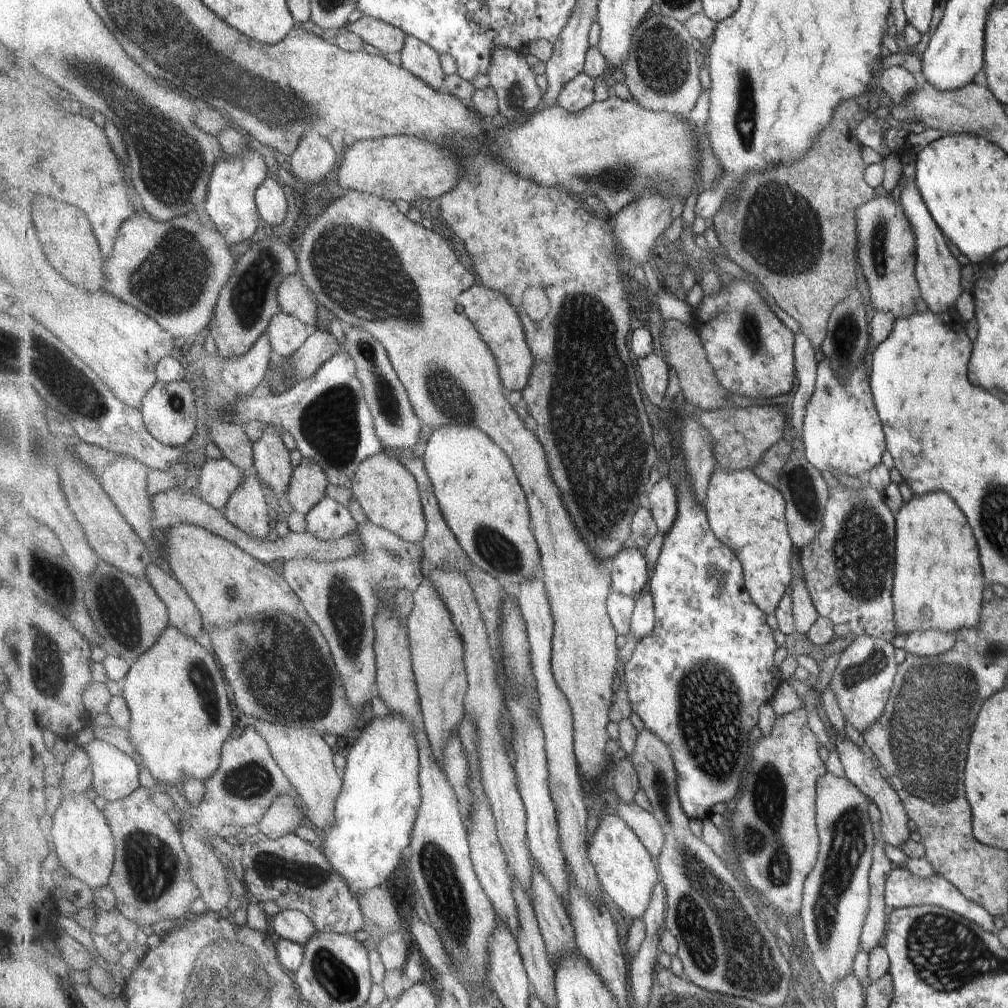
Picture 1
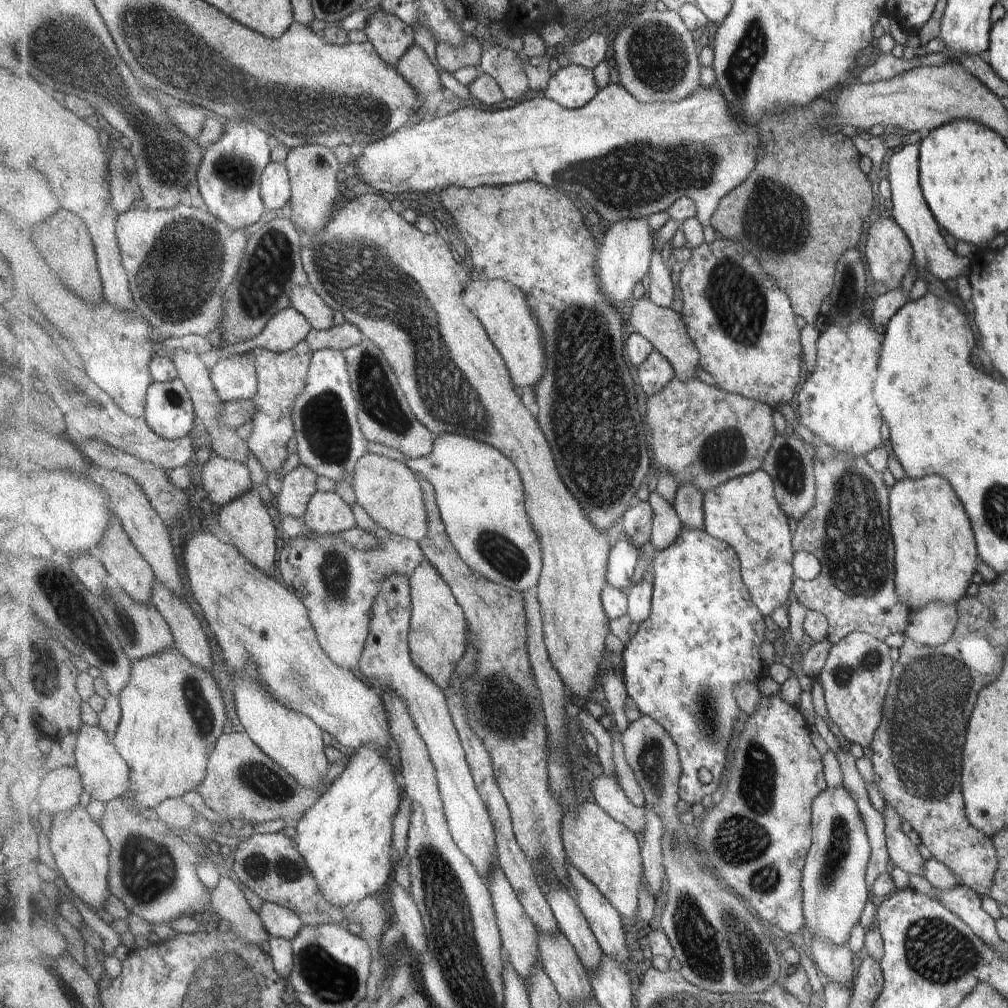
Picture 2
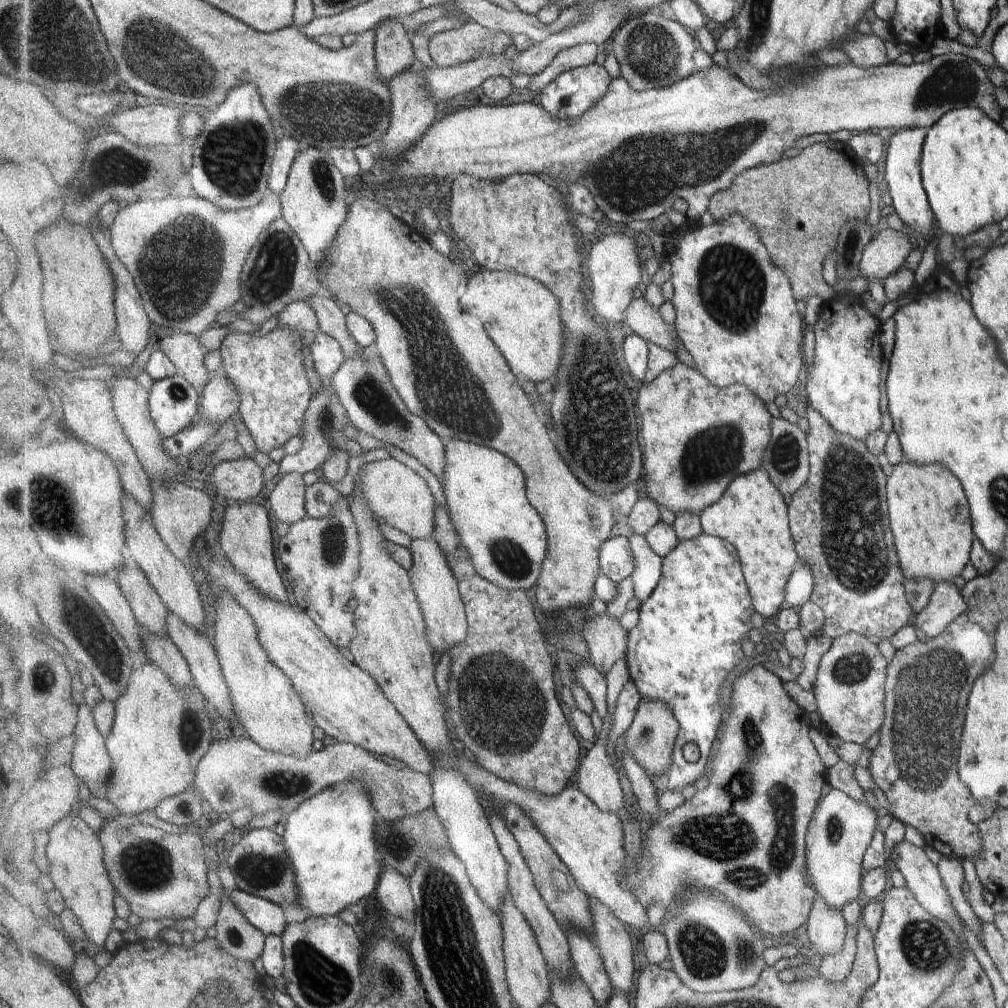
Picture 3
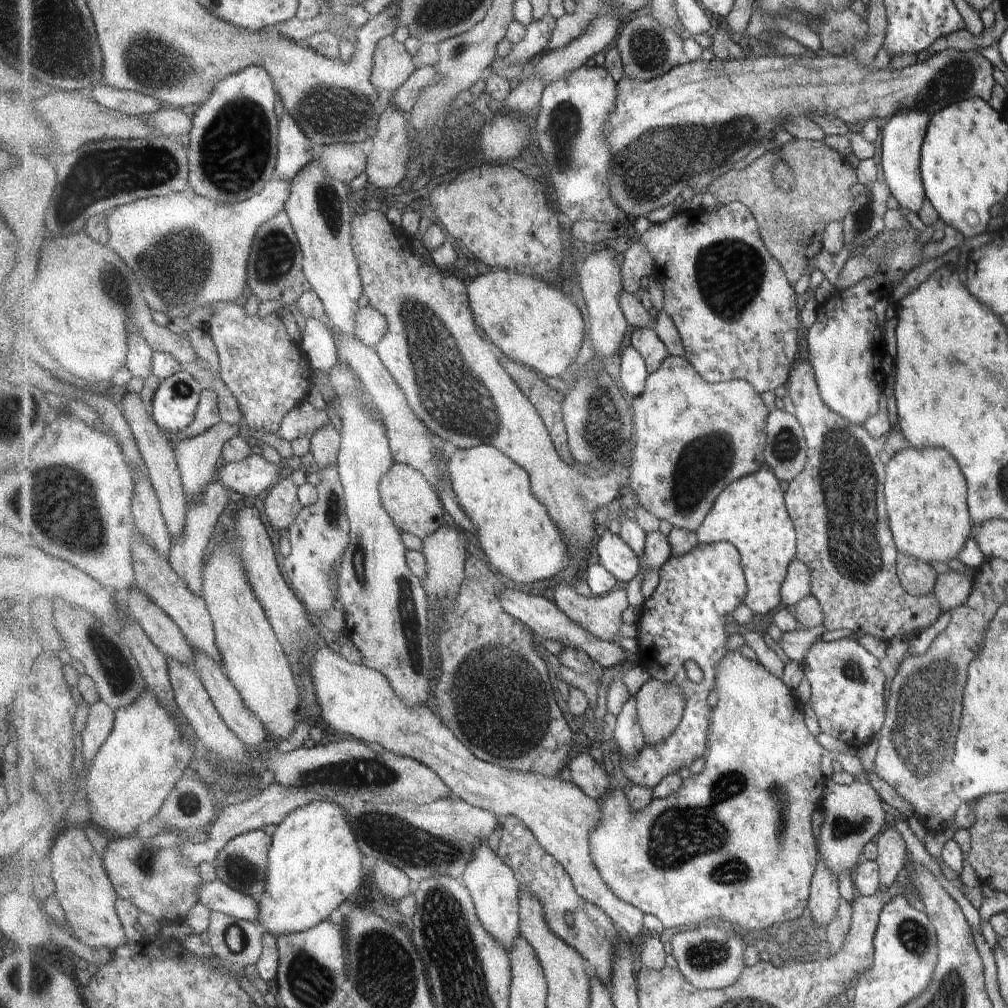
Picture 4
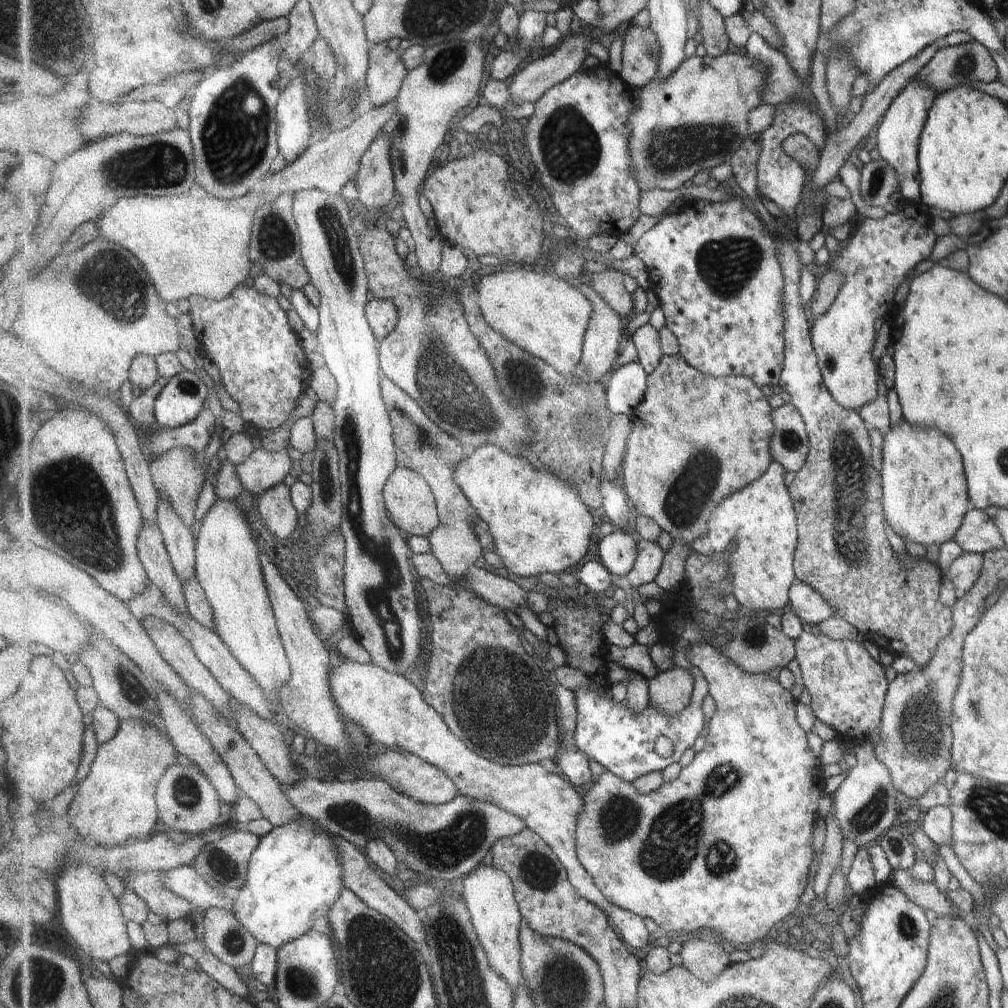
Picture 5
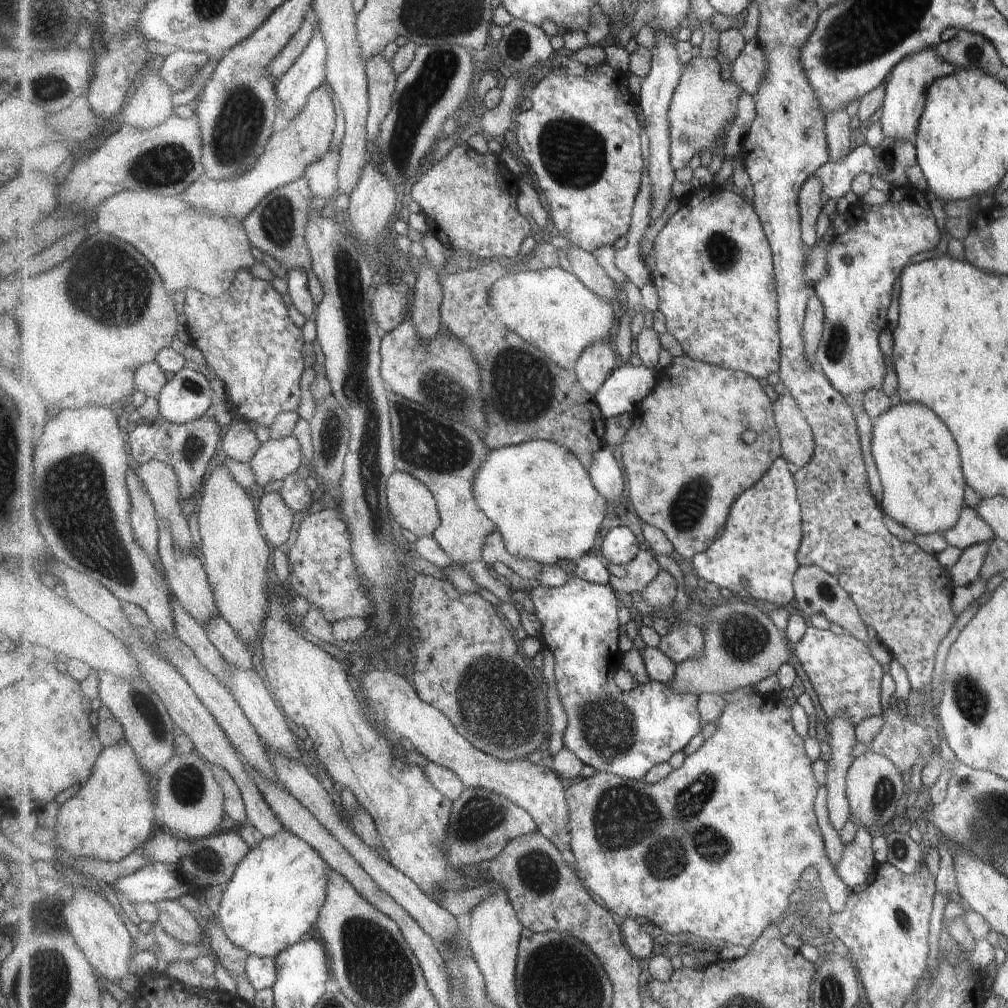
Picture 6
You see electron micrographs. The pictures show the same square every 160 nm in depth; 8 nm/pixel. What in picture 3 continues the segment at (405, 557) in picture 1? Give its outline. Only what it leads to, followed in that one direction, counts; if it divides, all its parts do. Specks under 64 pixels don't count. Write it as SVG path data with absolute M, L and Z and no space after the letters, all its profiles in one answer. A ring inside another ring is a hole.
M341 495L328 517L314 519L307 517L290 526L290 531L278 540L278 553L285 569L288 582L292 586L297 606L301 607L325 631L335 646L347 649L355 640L358 629L355 624L355 613L349 610L349 602L354 598L354 582L360 573L361 545L357 522L351 509L353 498Z

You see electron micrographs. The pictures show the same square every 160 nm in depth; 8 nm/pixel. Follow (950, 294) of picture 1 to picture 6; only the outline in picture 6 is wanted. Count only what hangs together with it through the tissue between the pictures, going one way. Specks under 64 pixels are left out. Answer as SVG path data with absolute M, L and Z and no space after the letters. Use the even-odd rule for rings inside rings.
M926 48L917 54L901 59L887 76L884 99L878 111L878 121L883 136L912 144L920 119L926 92L935 79L952 75L957 69L936 57L933 48Z

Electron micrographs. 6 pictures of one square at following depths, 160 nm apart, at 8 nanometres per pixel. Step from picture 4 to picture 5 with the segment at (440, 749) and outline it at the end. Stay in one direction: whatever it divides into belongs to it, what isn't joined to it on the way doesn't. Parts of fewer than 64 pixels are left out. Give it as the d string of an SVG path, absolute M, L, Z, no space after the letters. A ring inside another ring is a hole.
M353 661L342 662L341 666L335 664L330 674L331 688L335 696L335 702L339 702L339 708L343 710L343 716L361 724L363 726L363 735L367 736L367 741L374 741L385 745L388 749L394 750L397 746L407 753L415 753L427 762L434 764L441 770L444 770L458 786L458 789L469 798L479 799L485 802L495 803L503 810L509 811L514 815L519 815L526 822L526 825L534 830L541 838L545 839L547 844L555 851L559 860L566 866L566 872L574 887L583 898L589 899L597 905L602 911L607 911L611 915L623 938L628 945L633 948L645 948L649 944L649 930L643 922L641 915L635 914L630 910L617 906L614 902L603 894L603 891L597 886L595 879L589 874L589 871L583 866L578 857L578 816L584 811L584 798L577 793L576 787L563 776L547 772L545 766L539 763L528 765L502 765L493 762L491 759L483 758L482 755L472 751L470 747L460 739L447 726L442 715L435 707L428 703L424 694L419 692L415 684L411 684L407 676L398 675L391 671L375 666L373 663L364 665Z

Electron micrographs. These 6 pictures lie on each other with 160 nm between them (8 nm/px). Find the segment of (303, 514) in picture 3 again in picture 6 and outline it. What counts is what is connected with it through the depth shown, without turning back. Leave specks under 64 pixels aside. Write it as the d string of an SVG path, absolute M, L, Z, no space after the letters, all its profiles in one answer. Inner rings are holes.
M278 490L265 492L258 504L258 515L266 538L274 547L286 550L287 542L293 532L293 513L286 499Z

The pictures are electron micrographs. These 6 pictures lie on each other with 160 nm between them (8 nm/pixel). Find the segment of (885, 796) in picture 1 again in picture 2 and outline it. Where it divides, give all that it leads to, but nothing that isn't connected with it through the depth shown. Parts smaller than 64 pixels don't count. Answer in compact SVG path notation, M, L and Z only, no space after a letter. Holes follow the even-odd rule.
M887 803L881 816L884 822L884 837L890 867L897 866L907 874L921 875L924 860L915 850L916 845L901 831L900 816Z

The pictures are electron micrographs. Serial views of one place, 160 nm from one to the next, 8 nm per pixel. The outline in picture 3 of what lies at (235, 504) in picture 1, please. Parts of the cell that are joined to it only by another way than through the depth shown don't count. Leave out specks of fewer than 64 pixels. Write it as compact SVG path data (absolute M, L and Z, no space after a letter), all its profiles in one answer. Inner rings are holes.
M247 501L245 504L231 505L223 514L223 526L219 535L219 551L234 567L269 598L282 603L289 602L289 590L281 580L277 570L277 558L273 550L273 530L269 522L268 507L255 502Z

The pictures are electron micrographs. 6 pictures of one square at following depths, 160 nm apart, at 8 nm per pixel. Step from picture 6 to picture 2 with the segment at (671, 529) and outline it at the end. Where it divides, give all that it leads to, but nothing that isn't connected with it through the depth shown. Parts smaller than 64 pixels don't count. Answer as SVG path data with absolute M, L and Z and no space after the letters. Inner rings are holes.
M675 377L658 395L649 397L647 408L649 424L653 430L653 452L659 462L657 469L659 472L668 470L675 474L679 486L686 482L695 483L704 494L742 474L747 476L763 469L777 434L773 422L775 409L772 406L712 387L701 378L684 383Z

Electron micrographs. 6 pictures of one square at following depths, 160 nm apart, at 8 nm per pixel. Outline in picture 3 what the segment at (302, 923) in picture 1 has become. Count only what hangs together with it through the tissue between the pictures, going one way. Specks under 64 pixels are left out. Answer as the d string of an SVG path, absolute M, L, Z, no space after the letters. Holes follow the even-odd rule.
M237 889L229 892L231 900L242 913L266 935L279 935L289 926L283 907L273 901Z

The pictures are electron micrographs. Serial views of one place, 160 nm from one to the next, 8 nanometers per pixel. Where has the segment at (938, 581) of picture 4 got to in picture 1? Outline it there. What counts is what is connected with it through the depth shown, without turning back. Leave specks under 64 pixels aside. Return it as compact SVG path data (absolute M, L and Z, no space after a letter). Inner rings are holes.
M935 629L920 633L915 631L905 637L902 649L907 655L913 657L936 657L952 649L954 634L953 632L942 633Z

